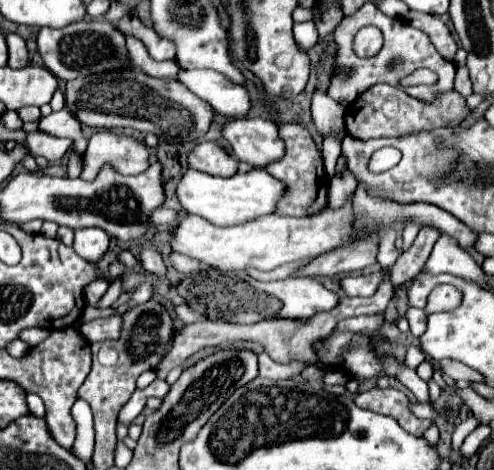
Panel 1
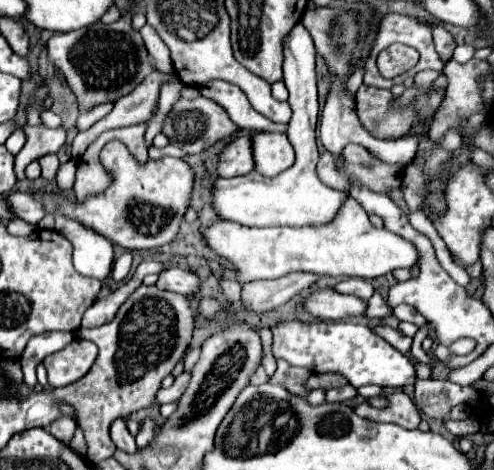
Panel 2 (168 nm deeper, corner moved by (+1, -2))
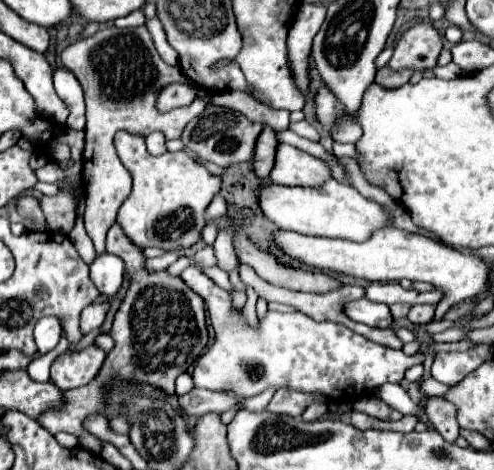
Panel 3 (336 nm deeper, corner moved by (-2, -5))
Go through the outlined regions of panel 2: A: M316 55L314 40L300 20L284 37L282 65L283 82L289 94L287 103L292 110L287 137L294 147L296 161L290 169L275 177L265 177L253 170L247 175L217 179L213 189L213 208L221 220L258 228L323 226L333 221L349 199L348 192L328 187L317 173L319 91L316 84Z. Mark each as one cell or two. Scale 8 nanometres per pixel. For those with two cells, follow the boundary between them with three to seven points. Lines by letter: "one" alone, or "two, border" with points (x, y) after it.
A: one

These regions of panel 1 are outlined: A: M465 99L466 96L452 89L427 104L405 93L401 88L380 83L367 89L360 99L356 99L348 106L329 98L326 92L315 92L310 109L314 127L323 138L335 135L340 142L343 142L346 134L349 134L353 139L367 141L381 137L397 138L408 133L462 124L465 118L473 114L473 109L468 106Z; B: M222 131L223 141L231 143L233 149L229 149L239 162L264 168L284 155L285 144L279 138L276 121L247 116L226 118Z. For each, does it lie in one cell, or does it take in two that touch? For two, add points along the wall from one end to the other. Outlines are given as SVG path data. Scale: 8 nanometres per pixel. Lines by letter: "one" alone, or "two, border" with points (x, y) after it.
A: two, border (345, 106), (343, 121), (346, 133)
B: one

